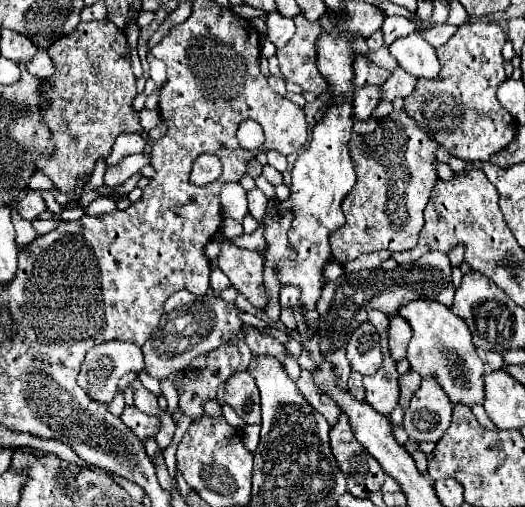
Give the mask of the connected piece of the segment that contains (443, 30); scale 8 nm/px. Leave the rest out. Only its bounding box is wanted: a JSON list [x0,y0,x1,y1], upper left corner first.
[420,25,456,47]

